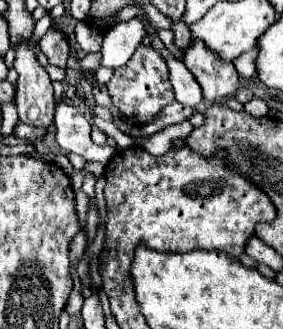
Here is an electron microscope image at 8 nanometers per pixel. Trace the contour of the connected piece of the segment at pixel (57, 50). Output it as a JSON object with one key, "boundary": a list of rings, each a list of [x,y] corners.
{"boundary":[[[49,28],[49,32],[39,40],[39,50],[49,58],[49,64],[65,68],[69,58],[69,42],[67,34],[59,32],[55,28]]]}

